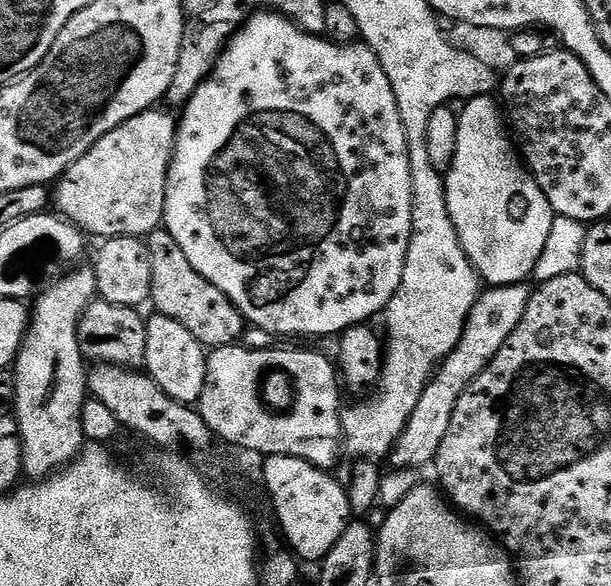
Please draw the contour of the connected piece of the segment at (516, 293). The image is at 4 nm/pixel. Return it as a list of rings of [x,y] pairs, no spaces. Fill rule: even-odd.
[[[496,285],[486,287],[479,292],[476,303],[463,325],[460,339],[454,349],[434,371],[429,383],[420,395],[420,403],[416,403],[416,411],[412,411],[412,419],[404,427],[397,443],[388,454],[388,461],[398,471],[418,471],[421,465],[429,466],[438,454],[440,443],[444,443],[444,435],[448,435],[448,423],[452,423],[452,411],[456,411],[456,403],[465,389],[496,359],[496,351],[504,347],[508,335],[516,329],[530,302],[531,286]]]

